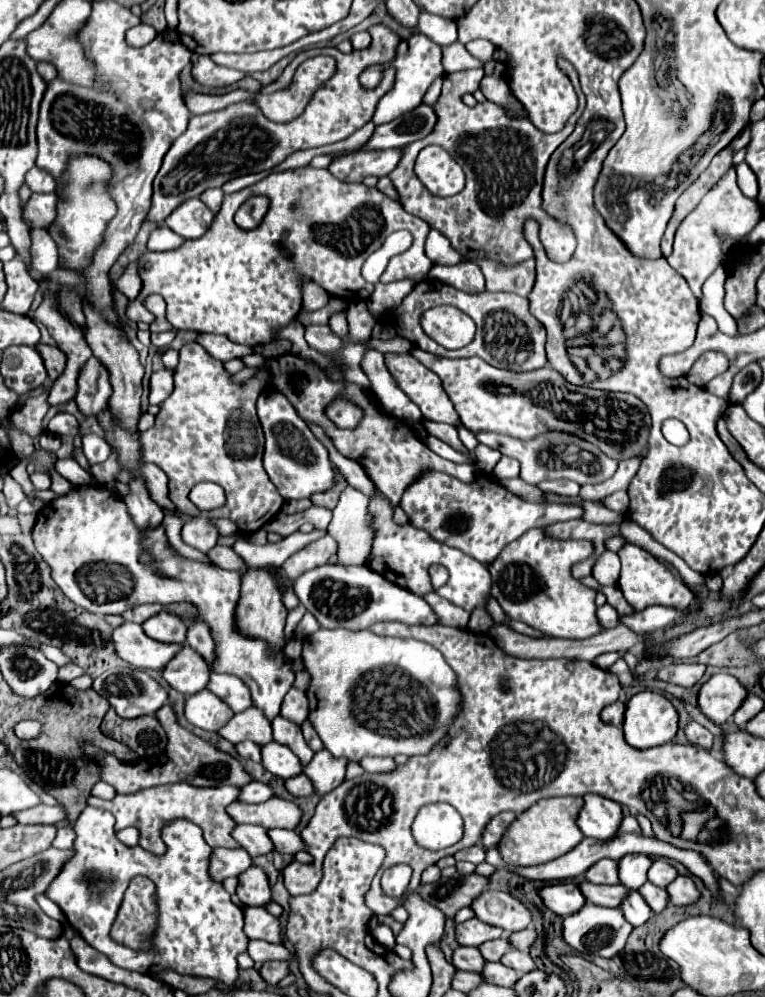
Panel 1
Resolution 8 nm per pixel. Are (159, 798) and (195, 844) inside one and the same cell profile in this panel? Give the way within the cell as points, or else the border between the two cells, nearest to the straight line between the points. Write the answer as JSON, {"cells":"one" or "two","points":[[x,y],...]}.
{"cells":"two","points":[[139,845],[151,853],[162,855],[166,851],[166,845],[160,836],[162,824],[176,818],[185,818],[202,829],[205,841],[212,848]]}

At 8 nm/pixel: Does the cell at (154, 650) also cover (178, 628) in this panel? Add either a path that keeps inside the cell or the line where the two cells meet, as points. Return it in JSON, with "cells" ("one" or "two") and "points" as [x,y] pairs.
{"cells":"two","points":[[142,624],[147,637],[151,637],[151,639],[161,643],[184,645]]}

